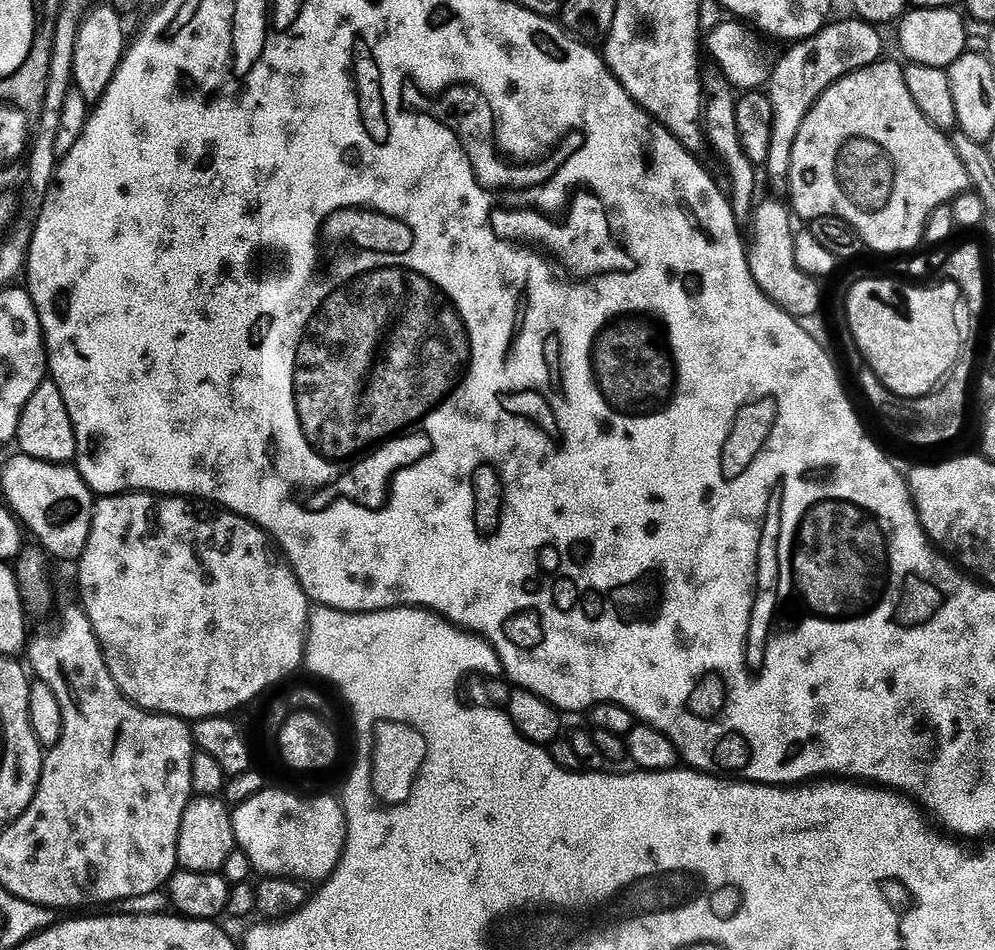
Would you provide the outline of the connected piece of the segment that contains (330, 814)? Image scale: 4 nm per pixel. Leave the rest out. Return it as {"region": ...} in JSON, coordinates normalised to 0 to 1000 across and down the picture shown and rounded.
{"region":[[[276,827],[255,836],[246,846],[233,855],[233,868],[237,875],[237,887],[253,904],[253,913],[258,919],[266,918],[269,924],[298,922],[302,926],[325,928],[342,911],[346,901],[346,888],[350,885],[350,863],[346,859],[346,847],[341,841],[318,838],[315,842],[305,842],[293,834],[280,834]]]}

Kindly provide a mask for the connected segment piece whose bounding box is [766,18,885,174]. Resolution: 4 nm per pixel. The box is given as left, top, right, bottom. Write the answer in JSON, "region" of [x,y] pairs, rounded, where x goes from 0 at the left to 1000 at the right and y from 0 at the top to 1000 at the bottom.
{"region":[[[866,20],[844,21],[833,23],[822,36],[813,42],[806,42],[795,47],[796,51],[775,73],[774,100],[780,123],[776,129],[776,153],[772,159],[771,180],[791,182],[796,169],[798,145],[806,137],[810,120],[822,107],[822,103],[838,86],[847,80],[879,67],[889,58],[888,38],[883,28],[871,25]]]}

